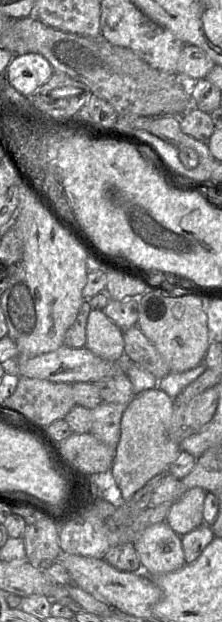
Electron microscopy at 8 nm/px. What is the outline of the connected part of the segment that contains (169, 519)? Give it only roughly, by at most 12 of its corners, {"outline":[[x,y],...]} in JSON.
{"outline":[[204,489],[186,491],[165,521],[179,536],[203,524]]}

